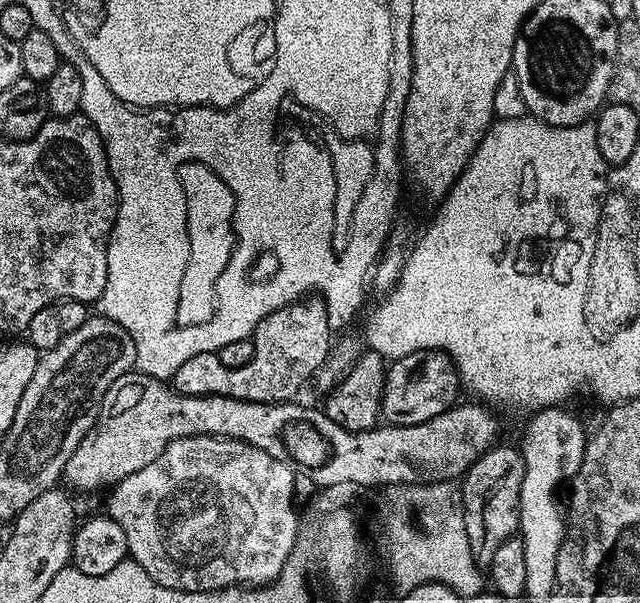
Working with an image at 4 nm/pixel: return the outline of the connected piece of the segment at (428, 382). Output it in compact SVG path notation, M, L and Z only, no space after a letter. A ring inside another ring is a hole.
M406 351L388 364L381 415L393 425L419 425L454 406L460 387L457 367L444 351Z

